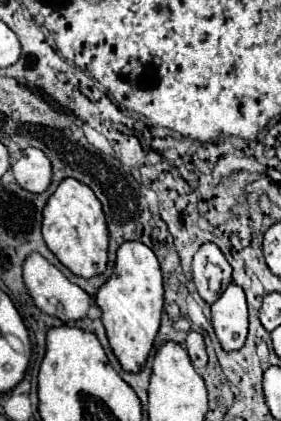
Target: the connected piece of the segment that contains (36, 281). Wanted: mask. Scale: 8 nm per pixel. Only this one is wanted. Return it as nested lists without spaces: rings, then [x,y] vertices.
[[[30,253],[30,257],[26,257],[26,261],[22,265],[22,279],[24,279],[24,285],[26,285],[26,289],[28,289],[34,305],[40,311],[58,317],[60,321],[82,319],[82,317],[86,317],[88,307],[92,305],[90,295],[86,291],[82,291],[80,287],[76,287],[74,283],[70,283],[62,275],[62,271],[56,269],[52,263],[48,263],[40,253]]]

